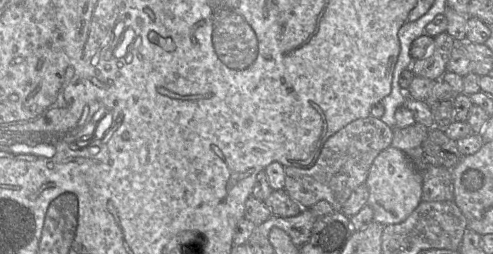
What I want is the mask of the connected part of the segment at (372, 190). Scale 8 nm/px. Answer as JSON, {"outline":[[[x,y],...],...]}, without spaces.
{"outline":[[[391,145],[375,158],[365,183],[369,190],[367,205],[373,209],[373,220],[383,226],[403,222],[422,202],[422,173],[403,151]]]}

